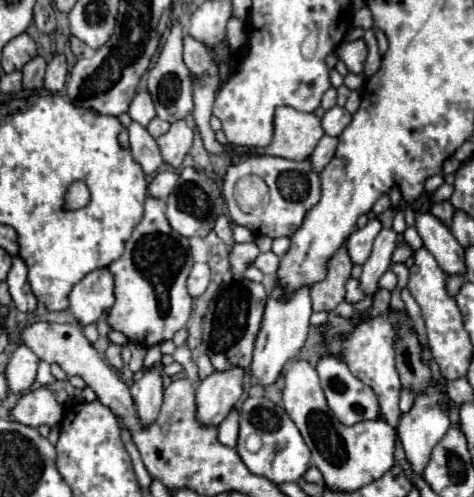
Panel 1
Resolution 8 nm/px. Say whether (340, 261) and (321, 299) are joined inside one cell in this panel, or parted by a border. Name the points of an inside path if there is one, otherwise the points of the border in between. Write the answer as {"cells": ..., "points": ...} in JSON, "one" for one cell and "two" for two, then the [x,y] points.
{"cells":"one","points":[[332,280]]}

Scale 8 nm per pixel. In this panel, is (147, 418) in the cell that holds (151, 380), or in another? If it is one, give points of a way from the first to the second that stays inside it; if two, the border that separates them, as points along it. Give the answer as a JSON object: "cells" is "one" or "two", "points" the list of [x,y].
{"cells":"one","points":[[146,407]]}

